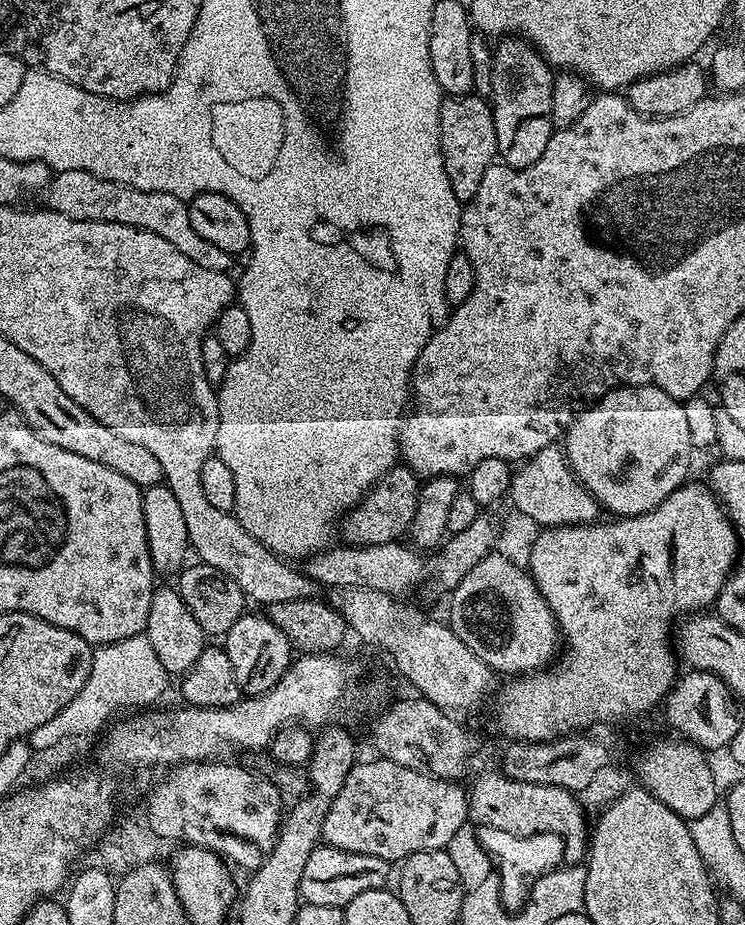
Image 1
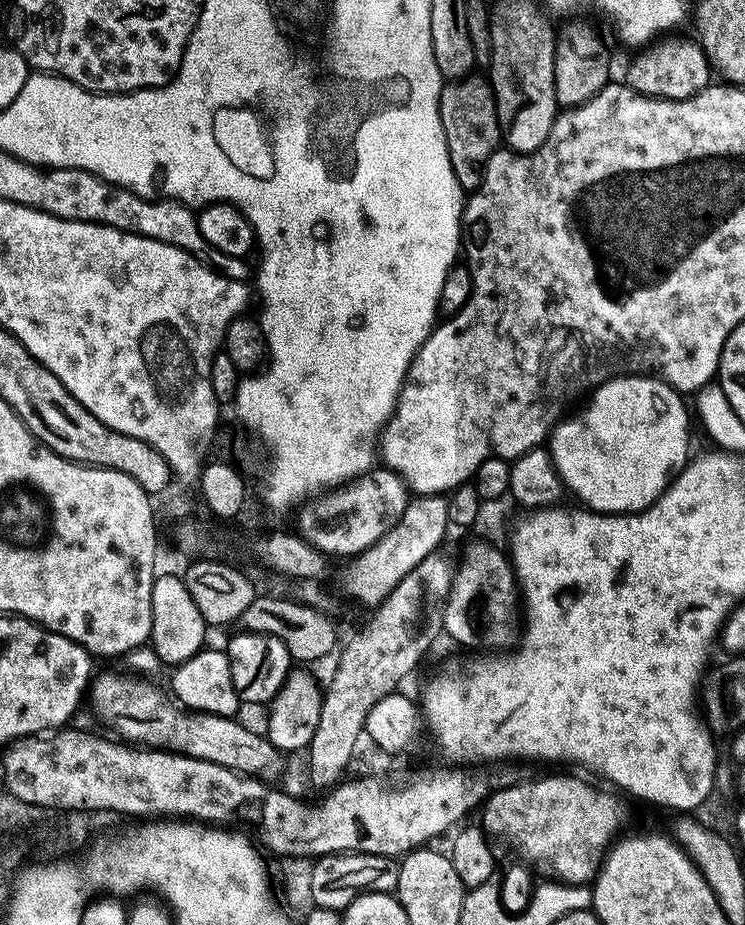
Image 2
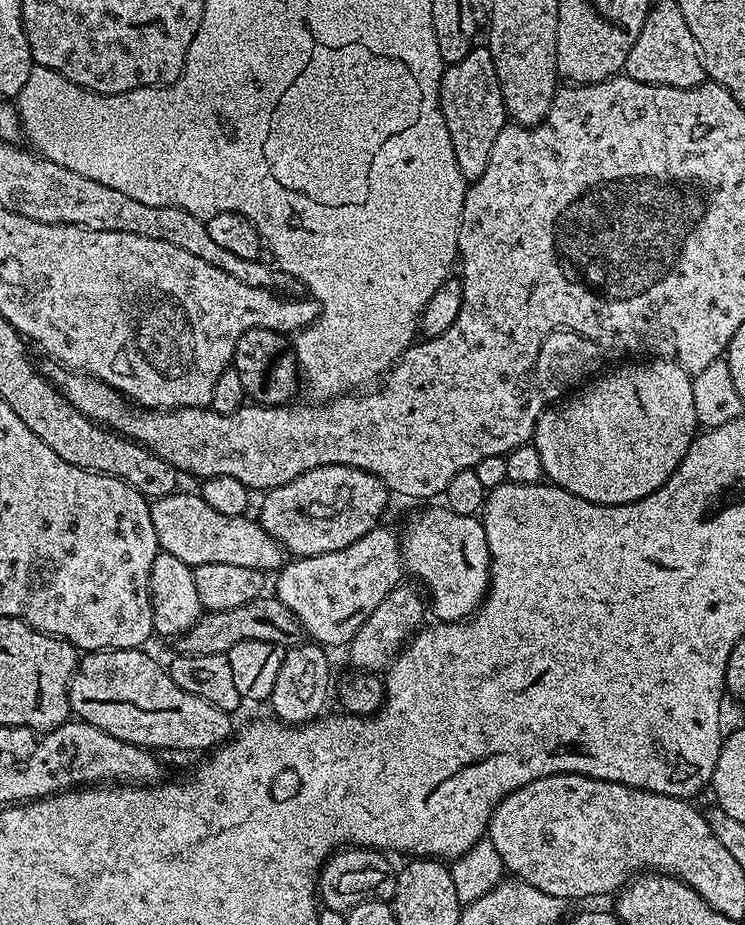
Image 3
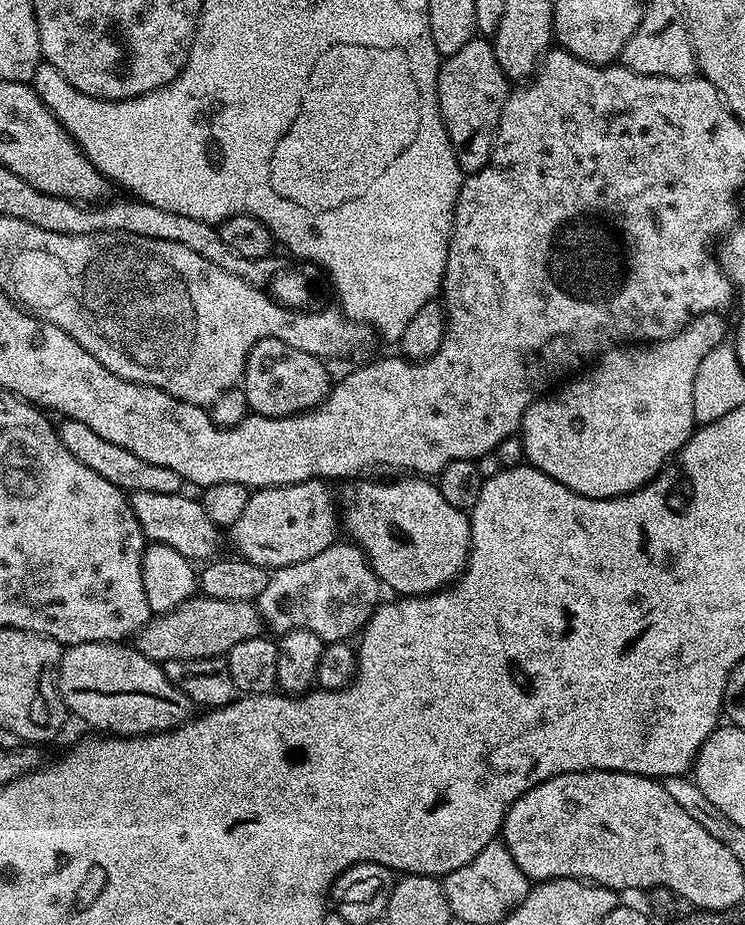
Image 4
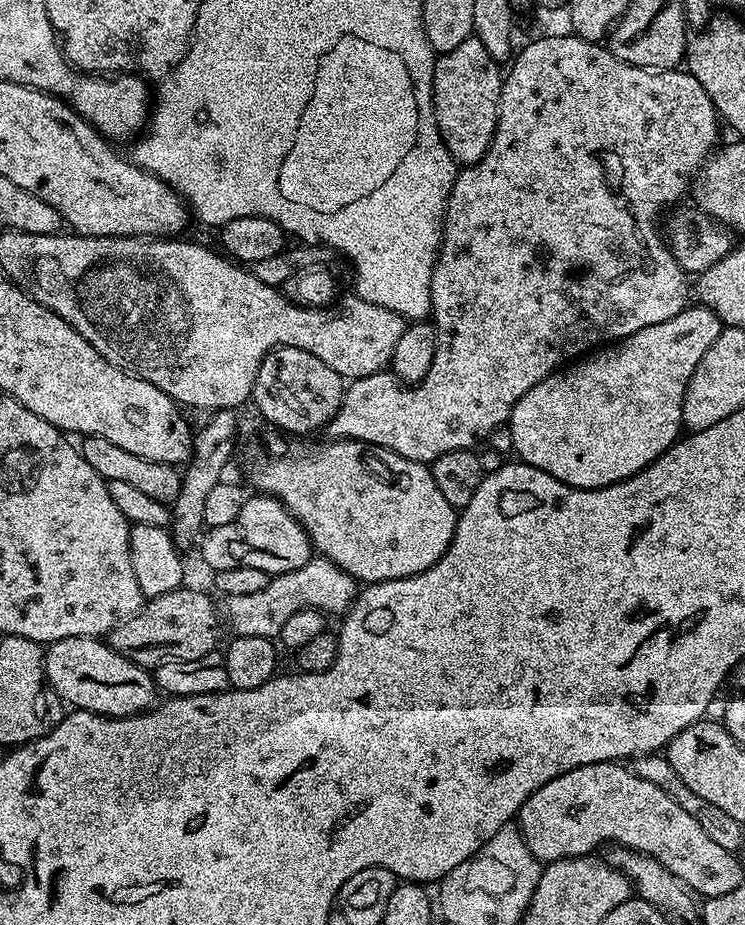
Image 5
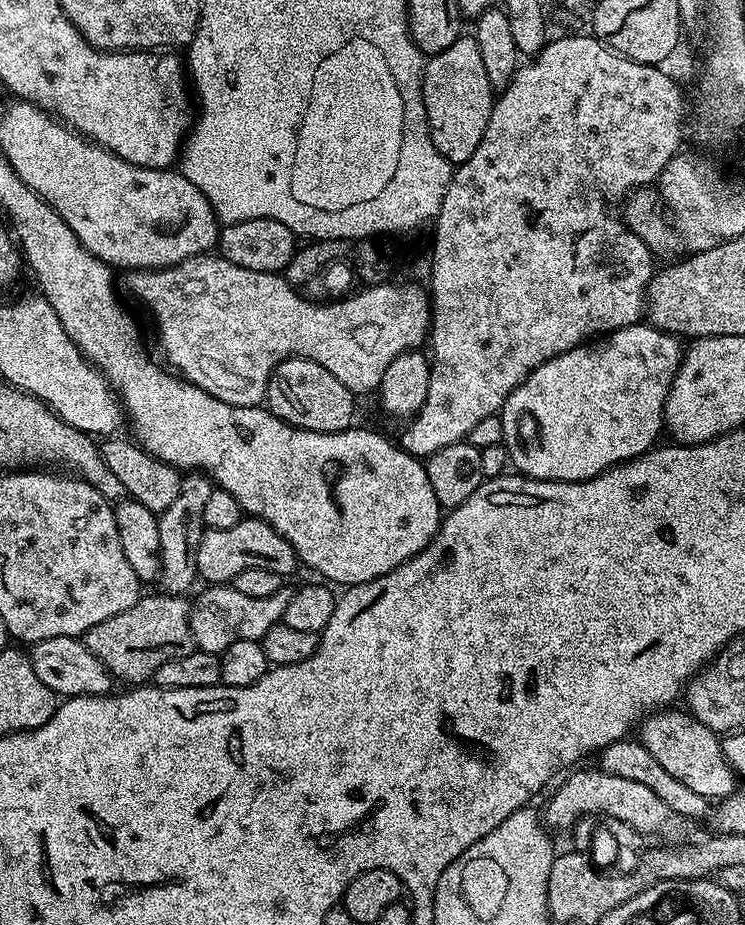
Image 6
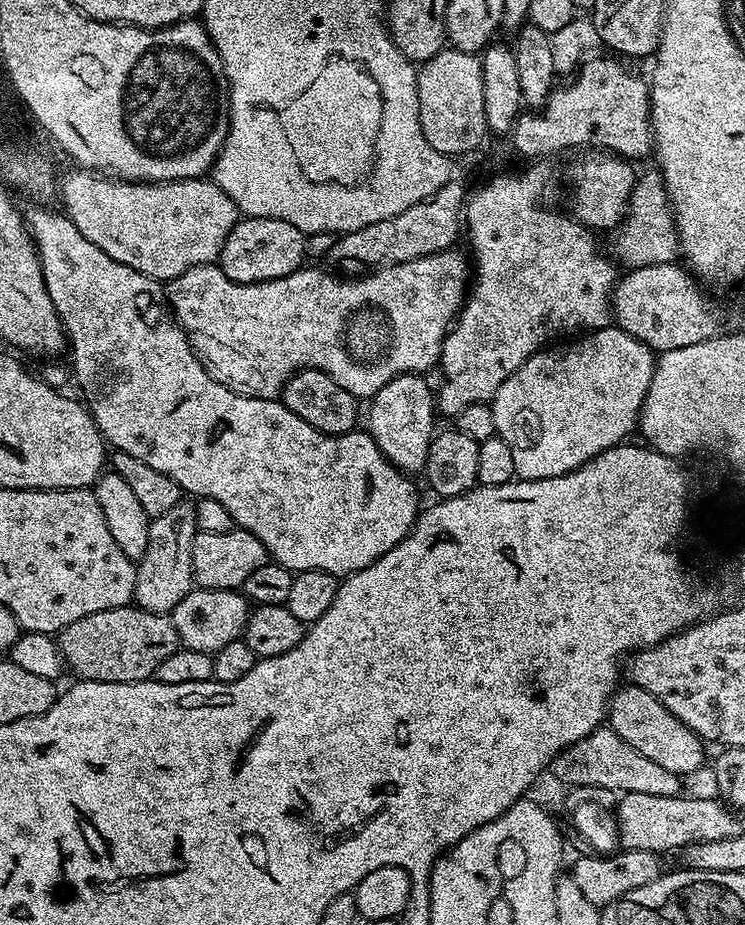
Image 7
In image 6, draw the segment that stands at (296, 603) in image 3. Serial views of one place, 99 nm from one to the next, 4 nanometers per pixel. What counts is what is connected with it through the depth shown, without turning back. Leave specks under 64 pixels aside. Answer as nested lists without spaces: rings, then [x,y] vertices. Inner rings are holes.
[[[208,586],[203,590],[205,592],[196,601],[191,601],[188,610],[190,634],[199,651],[217,654],[234,642],[263,640],[266,630],[283,621],[289,599],[289,593],[284,590],[270,594],[270,598],[249,598],[246,594],[238,594],[231,586]]]

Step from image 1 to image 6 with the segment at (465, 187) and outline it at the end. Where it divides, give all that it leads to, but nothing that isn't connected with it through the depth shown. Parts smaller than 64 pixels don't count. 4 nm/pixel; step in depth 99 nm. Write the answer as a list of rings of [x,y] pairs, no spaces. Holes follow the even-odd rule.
[[[464,34],[446,46],[446,50],[428,56],[424,65],[423,89],[427,131],[432,146],[453,166],[464,164],[470,154],[478,150],[482,134],[486,134],[486,122],[490,122],[494,103],[494,89],[490,78],[486,78],[486,66],[482,66],[478,42],[471,35]]]

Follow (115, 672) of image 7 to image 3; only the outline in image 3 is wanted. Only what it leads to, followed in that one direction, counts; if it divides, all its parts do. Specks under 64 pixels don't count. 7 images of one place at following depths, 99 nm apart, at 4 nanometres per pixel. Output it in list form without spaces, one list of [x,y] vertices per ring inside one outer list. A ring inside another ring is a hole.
[[[265,594],[256,600],[246,602],[246,606],[234,606],[234,610],[218,610],[217,612],[204,612],[190,626],[190,630],[179,637],[179,651],[181,653],[197,656],[198,654],[228,653],[238,642],[257,640],[270,642],[281,646],[293,646],[301,643],[302,629],[298,618],[275,595]],[[301,636],[301,637],[300,637]]]

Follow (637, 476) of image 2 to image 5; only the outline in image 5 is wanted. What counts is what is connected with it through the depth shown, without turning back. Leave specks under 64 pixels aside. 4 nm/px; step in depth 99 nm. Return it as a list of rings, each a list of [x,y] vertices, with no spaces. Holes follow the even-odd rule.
[[[703,306],[692,307],[685,307],[684,311],[666,322],[658,322],[658,326],[646,326],[625,340],[609,343],[526,390],[526,394],[518,398],[506,425],[512,435],[512,452],[520,455],[517,457],[523,463],[558,478],[558,482],[572,488],[605,488],[614,482],[629,480],[650,466],[650,462],[681,439],[686,386],[698,362],[702,362],[702,354],[714,346],[714,338],[718,338],[722,327],[711,310]]]

